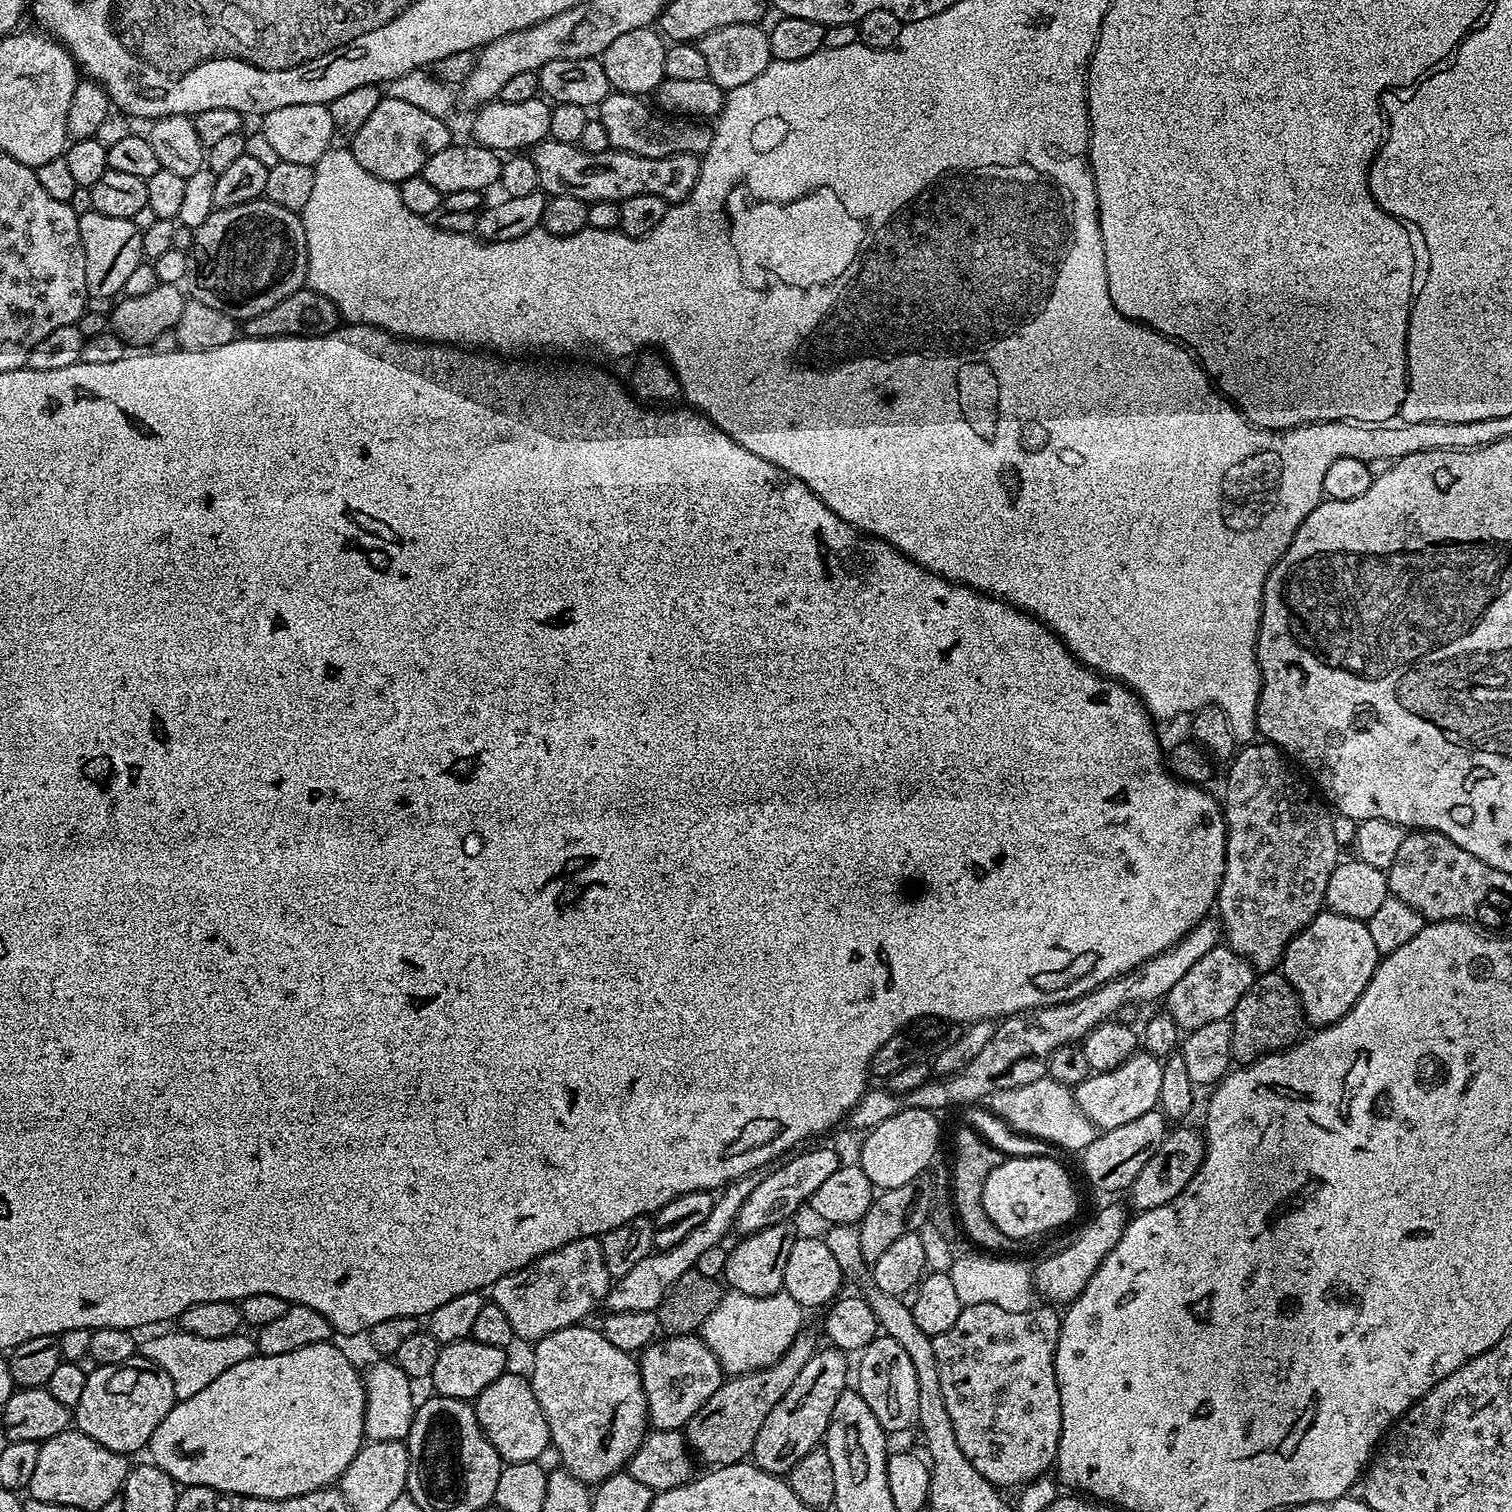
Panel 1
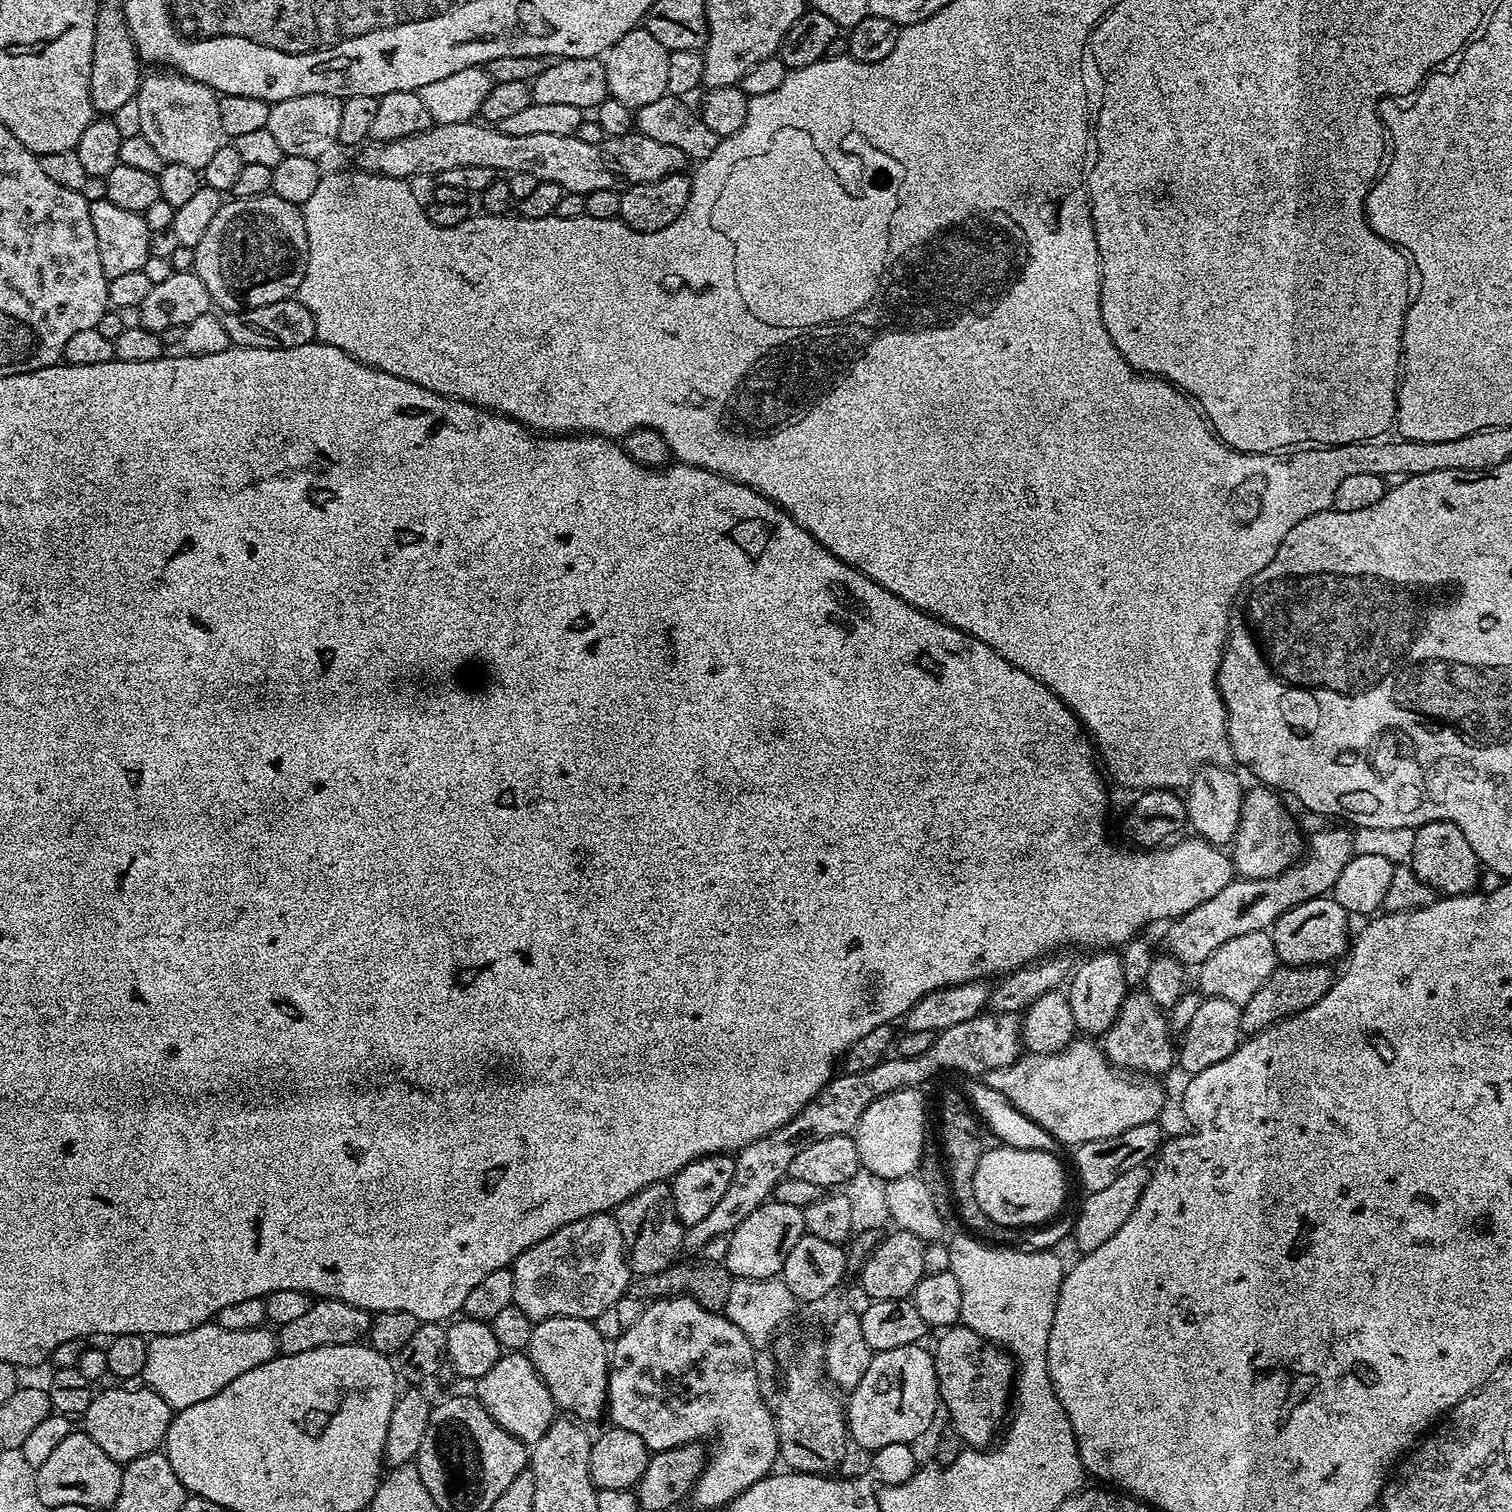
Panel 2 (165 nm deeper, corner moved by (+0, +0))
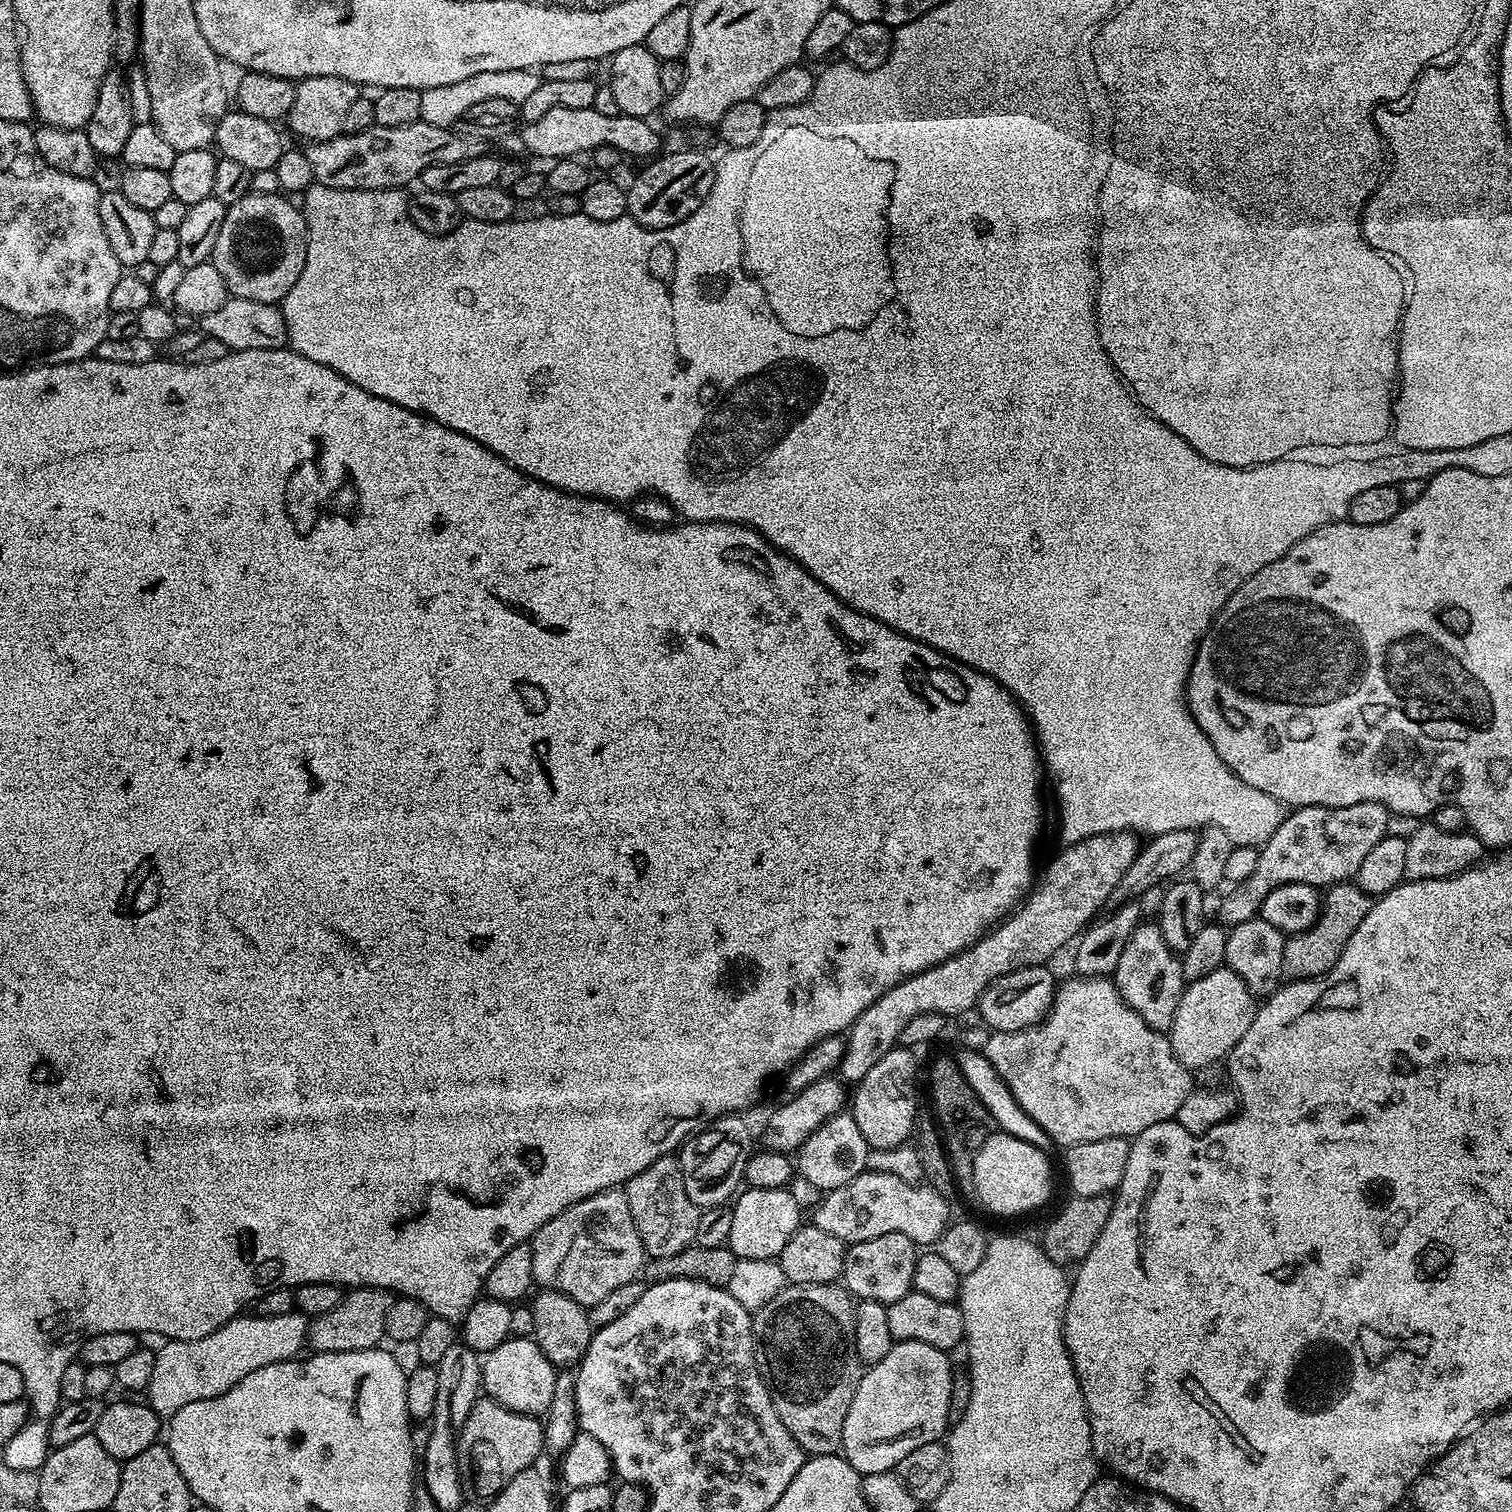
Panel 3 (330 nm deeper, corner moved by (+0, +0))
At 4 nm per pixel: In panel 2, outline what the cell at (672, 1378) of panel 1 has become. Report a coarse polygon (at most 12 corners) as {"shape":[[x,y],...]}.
{"shape":[[651,1301],[610,1348],[606,1416],[652,1452],[716,1439],[723,1509],[777,1467],[756,1356],[723,1312]]}

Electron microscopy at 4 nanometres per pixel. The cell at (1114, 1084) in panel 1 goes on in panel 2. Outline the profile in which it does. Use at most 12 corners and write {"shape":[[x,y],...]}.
{"shape":[[1129,991],[1102,1047],[1113,1068],[1160,1078],[1174,1068],[1169,1017]]}

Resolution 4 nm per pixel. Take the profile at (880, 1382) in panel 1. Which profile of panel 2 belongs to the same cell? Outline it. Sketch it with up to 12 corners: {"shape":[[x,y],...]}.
{"shape":[[933,1353],[873,1355],[846,1400],[853,1445],[911,1445],[941,1411]]}

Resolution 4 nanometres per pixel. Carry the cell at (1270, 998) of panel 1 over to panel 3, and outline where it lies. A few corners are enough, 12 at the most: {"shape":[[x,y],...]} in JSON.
{"shape":[[1354,882],[1331,885],[1320,913],[1284,941],[1281,977],[1314,980],[1338,962],[1372,909]]}

